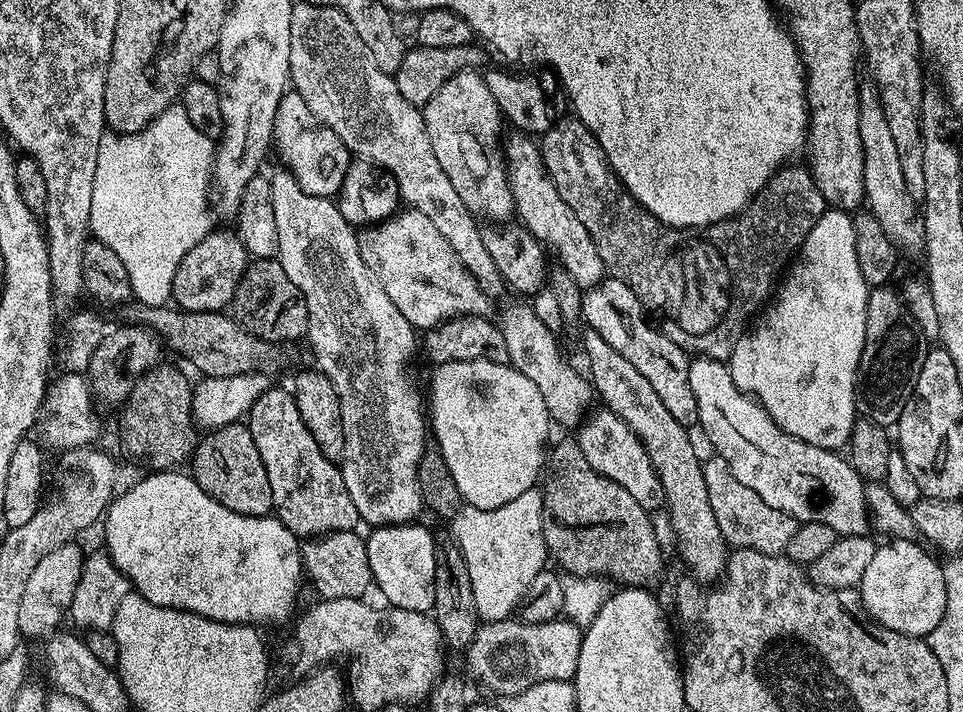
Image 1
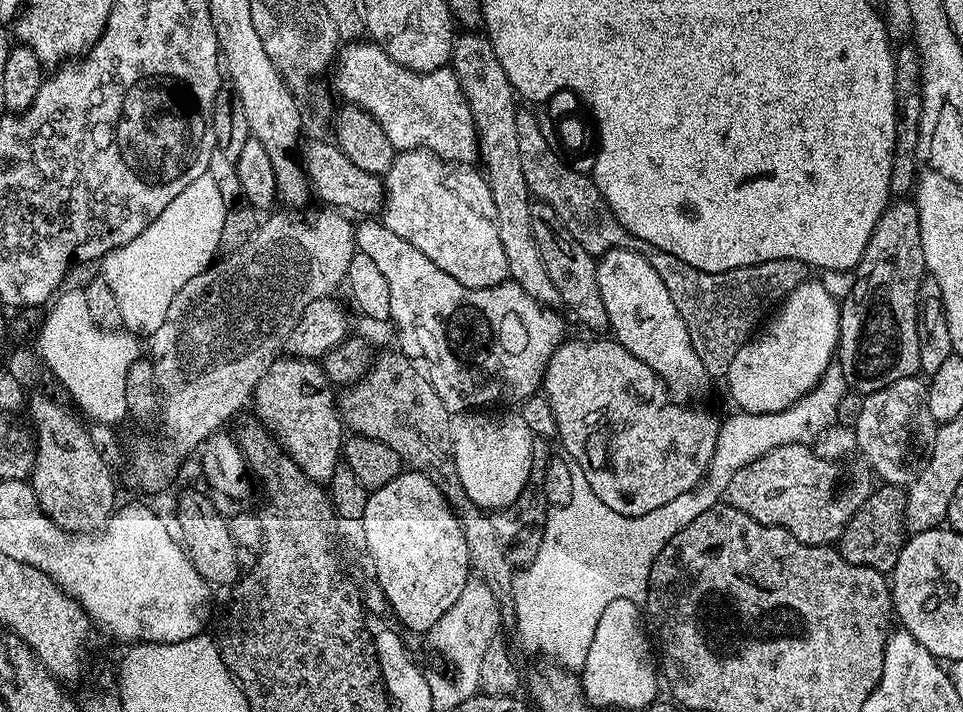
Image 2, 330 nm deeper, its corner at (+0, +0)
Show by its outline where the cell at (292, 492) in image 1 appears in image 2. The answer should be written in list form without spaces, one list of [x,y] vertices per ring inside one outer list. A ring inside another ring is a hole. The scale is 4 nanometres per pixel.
[[[289,355],[288,360],[284,359],[275,360],[252,391],[251,403],[254,408],[256,404],[255,419],[276,437],[306,478],[321,486],[331,485],[334,470],[342,464],[346,439],[346,429],[338,411],[337,393],[326,378],[323,363],[293,355]]]

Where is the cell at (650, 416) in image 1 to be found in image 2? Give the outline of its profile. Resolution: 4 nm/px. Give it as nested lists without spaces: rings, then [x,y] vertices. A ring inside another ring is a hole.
[[[472,30],[460,35],[455,37],[452,46],[450,67],[456,73],[458,82],[462,86],[462,94],[474,118],[478,160],[481,165],[484,163],[482,172],[490,186],[490,194],[494,198],[498,239],[502,241],[502,250],[506,254],[509,277],[542,306],[559,305],[558,286],[554,286],[542,262],[542,254],[538,254],[538,242],[534,242],[534,229],[530,226],[533,201],[526,186],[526,178],[522,178],[522,162],[518,158],[516,129],[518,97],[513,92],[510,78],[506,78],[506,70],[502,70],[502,62],[498,62],[487,35],[477,34]]]

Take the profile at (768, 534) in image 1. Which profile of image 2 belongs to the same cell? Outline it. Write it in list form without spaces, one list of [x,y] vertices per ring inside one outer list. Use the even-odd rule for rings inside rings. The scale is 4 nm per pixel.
[[[807,444],[778,446],[778,450],[770,450],[770,454],[762,454],[762,458],[732,473],[726,500],[733,508],[742,510],[742,514],[750,514],[750,518],[758,522],[775,528],[784,528],[790,534],[794,534],[798,542],[832,546],[839,541],[844,527],[848,525],[850,518],[854,518],[862,502],[866,502],[873,490],[873,473],[863,463],[860,464],[850,465],[847,472],[846,469],[840,468],[844,466],[835,460],[818,458],[818,454]]]

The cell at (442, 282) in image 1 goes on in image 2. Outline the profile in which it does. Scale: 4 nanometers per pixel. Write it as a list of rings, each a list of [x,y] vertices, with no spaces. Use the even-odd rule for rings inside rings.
[[[568,338],[557,346],[550,362],[544,368],[542,394],[550,402],[550,410],[554,410],[558,441],[560,440],[561,446],[568,451],[567,459],[582,466],[582,470],[586,474],[586,482],[590,482],[590,490],[594,490],[594,494],[598,498],[602,498],[602,502],[606,502],[606,506],[610,506],[610,510],[614,510],[618,514],[623,516],[650,514],[650,510],[658,510],[658,506],[666,506],[666,502],[674,502],[674,498],[684,496],[687,492],[693,492],[700,485],[700,481],[707,477],[708,467],[712,460],[709,456],[704,456],[704,416],[709,409],[704,406],[697,408],[680,406],[677,412],[672,412],[671,406],[668,405],[668,402],[670,403],[668,389],[664,385],[663,378],[655,370],[641,359],[636,358],[629,350],[624,349],[615,338],[592,339],[596,340],[584,341]]]

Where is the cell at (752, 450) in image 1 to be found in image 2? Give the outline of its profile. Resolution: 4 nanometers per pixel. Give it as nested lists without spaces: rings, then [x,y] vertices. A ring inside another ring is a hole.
[[[612,248],[599,257],[596,277],[599,294],[606,306],[609,329],[620,345],[663,378],[669,395],[675,401],[688,402],[702,393],[710,383],[709,374],[694,350],[689,330],[666,284],[648,260],[628,248]]]

